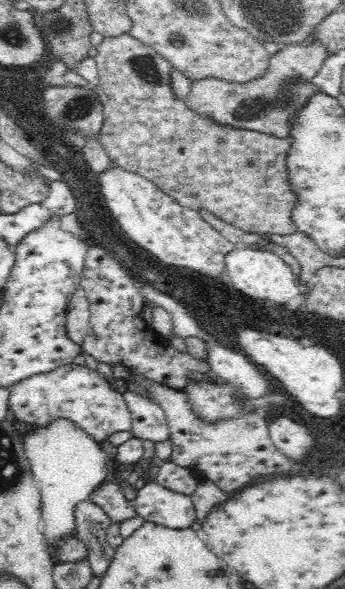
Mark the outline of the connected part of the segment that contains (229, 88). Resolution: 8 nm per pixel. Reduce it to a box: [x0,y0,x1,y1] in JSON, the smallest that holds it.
[183,39,328,138]

